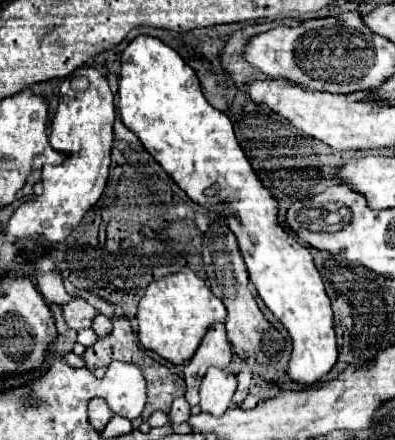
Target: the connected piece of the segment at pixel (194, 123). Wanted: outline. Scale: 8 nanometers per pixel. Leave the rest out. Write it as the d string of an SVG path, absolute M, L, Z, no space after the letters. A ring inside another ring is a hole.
M138 36L124 50L118 98L120 98L120 112L126 128L130 128L140 138L144 148L156 158L156 162L160 162L160 166L188 194L188 198L192 198L192 202L222 216L226 220L226 226L234 232L250 280L254 282L260 298L292 336L294 350L288 362L288 376L304 384L318 382L322 376L326 376L332 370L338 358L330 298L324 292L324 284L314 266L310 250L280 226L278 202L260 182L252 164L244 156L228 116L218 112L206 102L194 70L170 46L166 46L164 42L152 36ZM214 186L222 188L222 192L208 192L208 188Z

